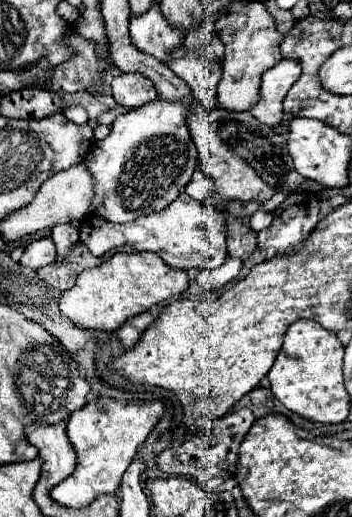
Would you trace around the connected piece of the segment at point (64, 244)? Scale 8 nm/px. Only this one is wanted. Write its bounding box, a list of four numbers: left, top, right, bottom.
[51,223,79,255]

